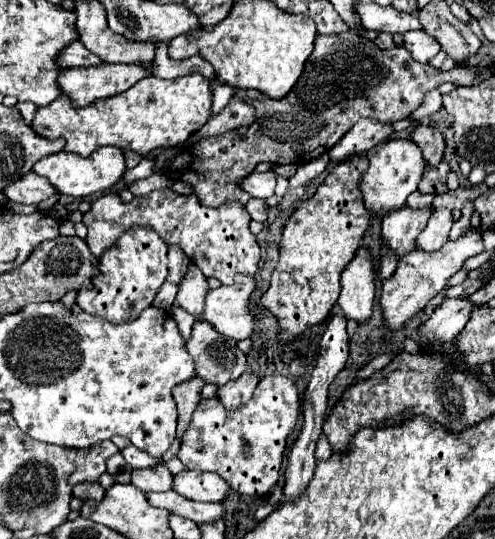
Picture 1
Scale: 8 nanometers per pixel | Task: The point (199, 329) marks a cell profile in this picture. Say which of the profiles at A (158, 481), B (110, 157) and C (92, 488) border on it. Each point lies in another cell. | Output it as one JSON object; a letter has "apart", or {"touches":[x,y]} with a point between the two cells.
{"A":"apart","B":"apart","C":"apart"}

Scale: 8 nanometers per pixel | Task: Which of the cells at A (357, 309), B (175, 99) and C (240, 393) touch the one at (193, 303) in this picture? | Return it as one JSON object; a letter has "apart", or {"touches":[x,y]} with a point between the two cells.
{"A":"apart","B":"apart","C":"apart"}

